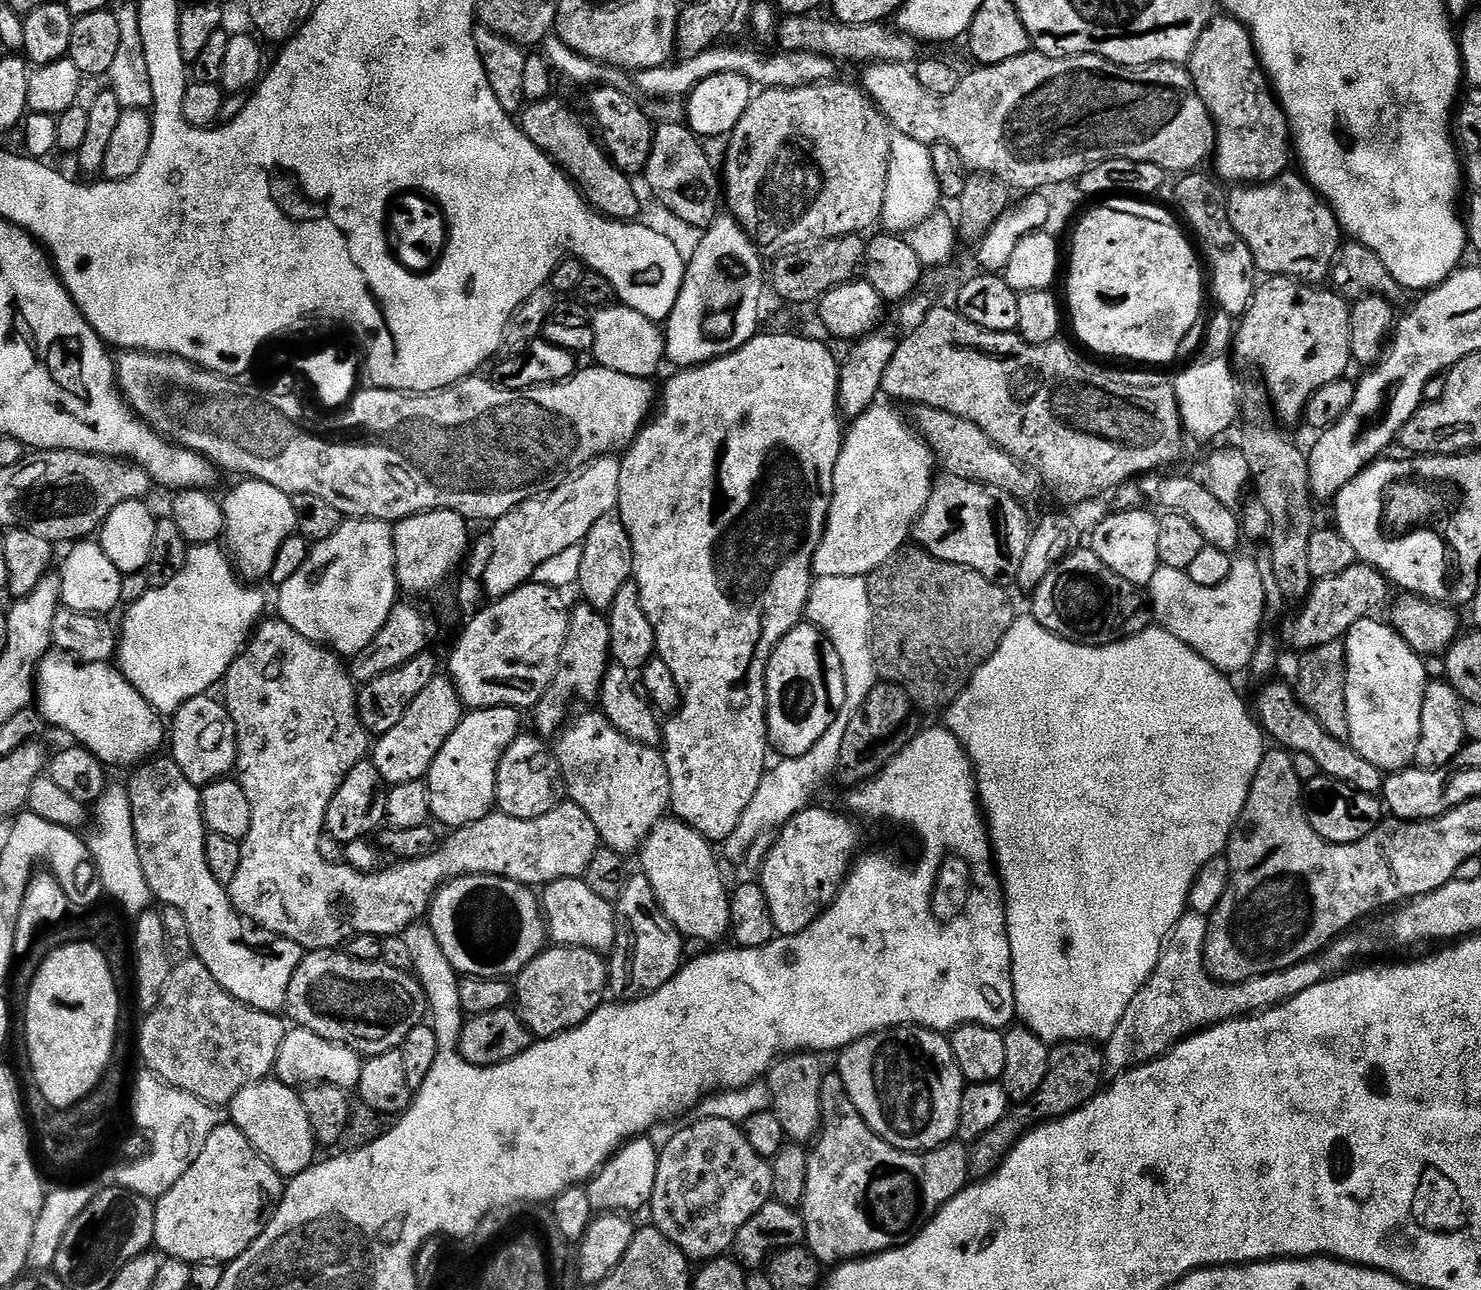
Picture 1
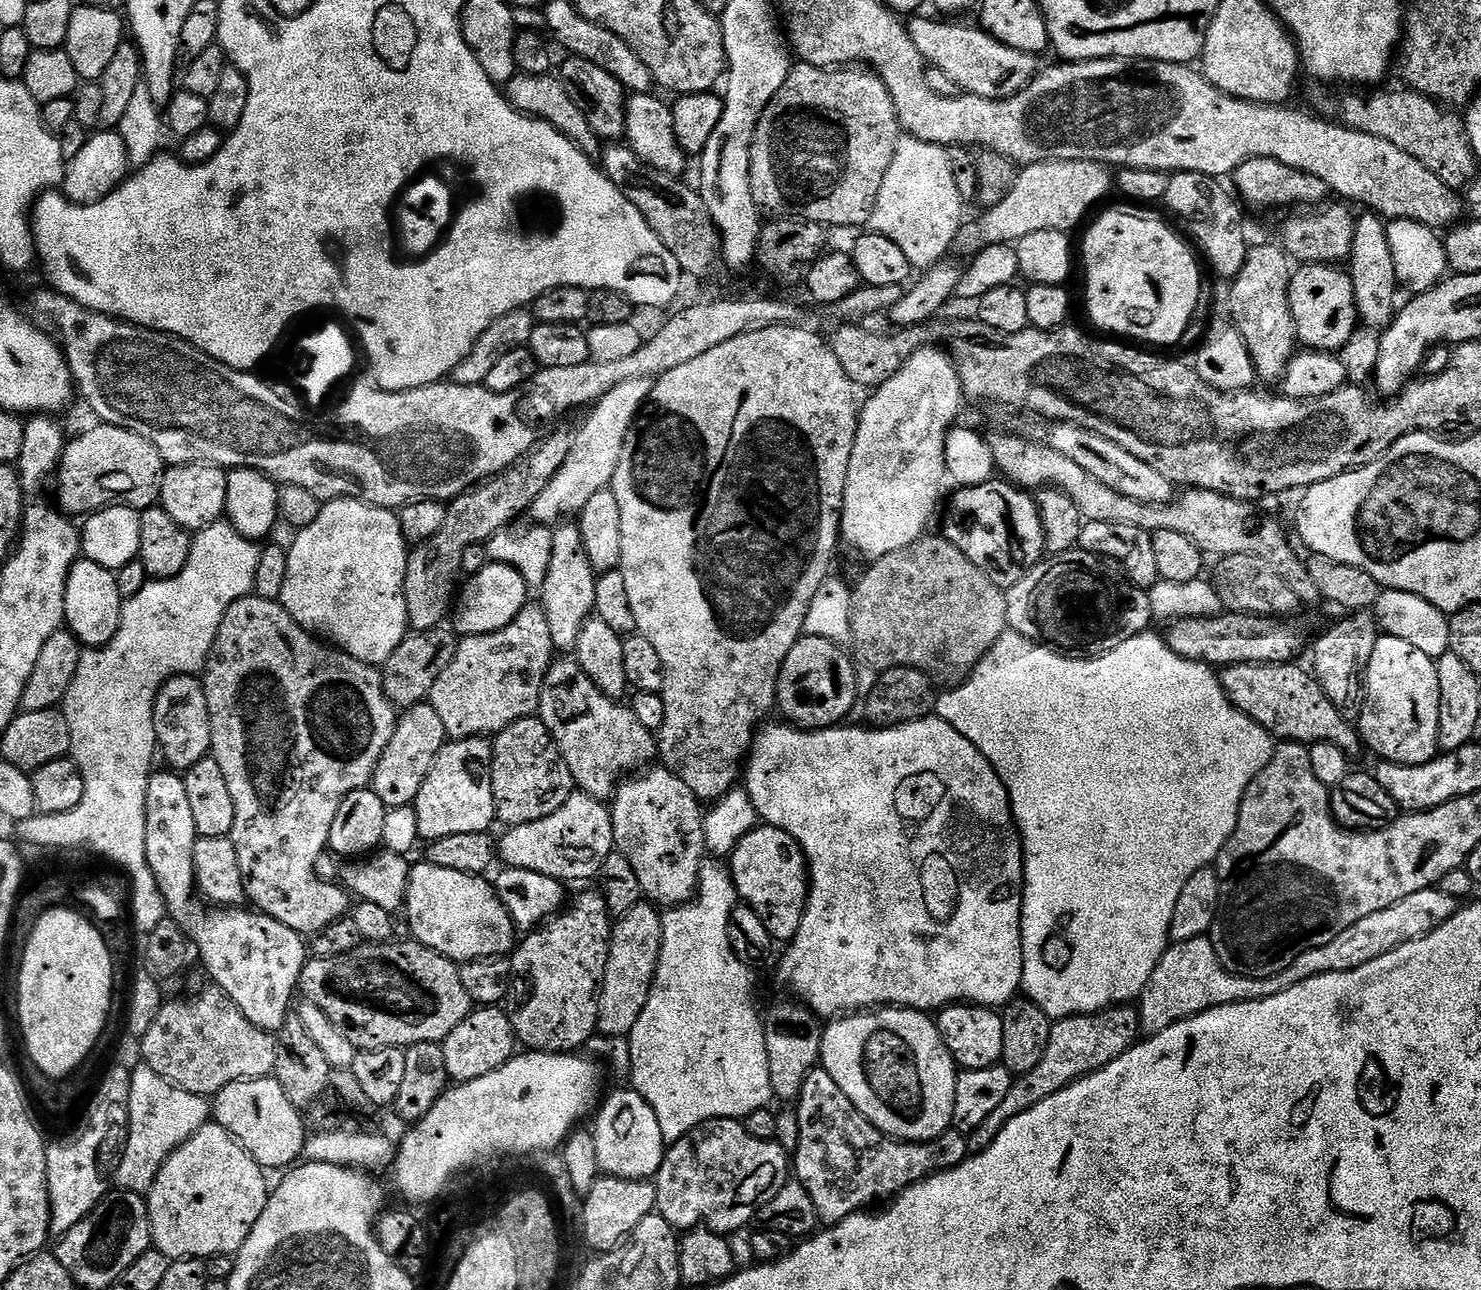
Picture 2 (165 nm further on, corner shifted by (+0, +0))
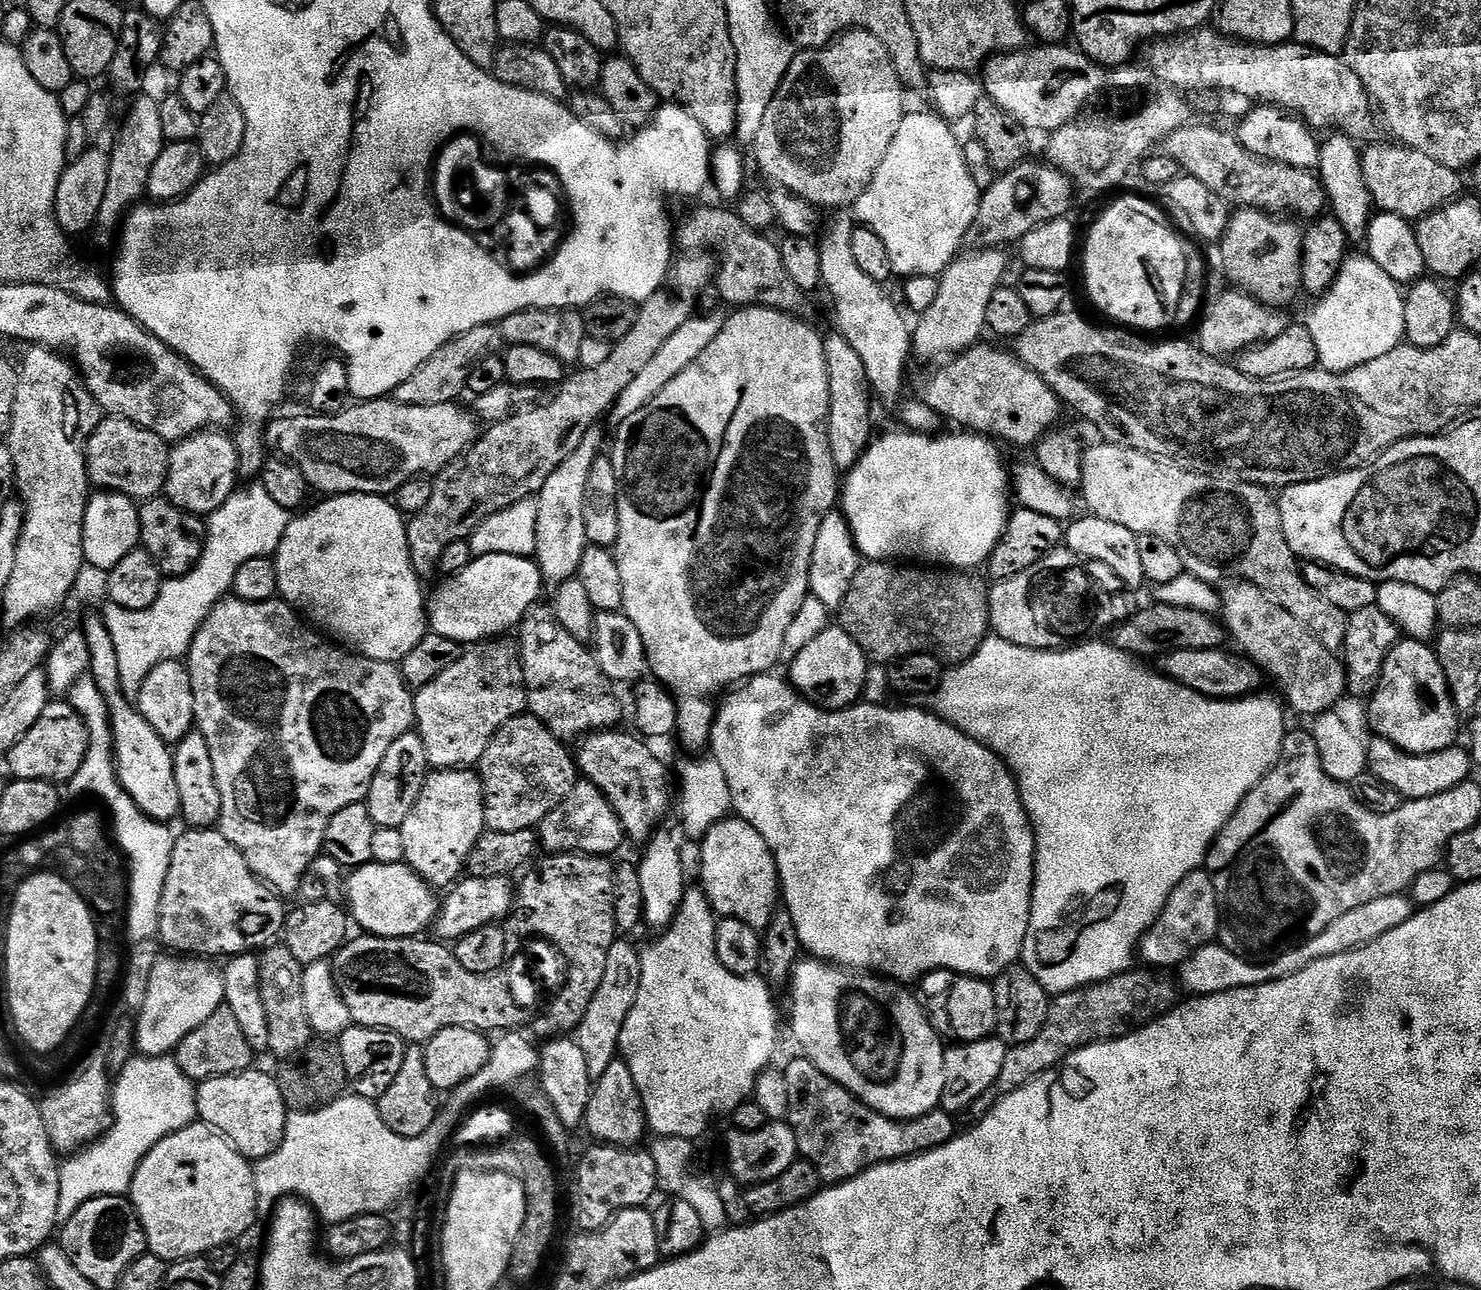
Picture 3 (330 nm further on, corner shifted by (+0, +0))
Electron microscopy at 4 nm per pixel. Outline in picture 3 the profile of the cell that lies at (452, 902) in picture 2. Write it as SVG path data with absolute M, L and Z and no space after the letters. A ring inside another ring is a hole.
M364 864L345 879L345 901L353 920L367 935L386 938L419 937L433 927L438 896L407 864Z

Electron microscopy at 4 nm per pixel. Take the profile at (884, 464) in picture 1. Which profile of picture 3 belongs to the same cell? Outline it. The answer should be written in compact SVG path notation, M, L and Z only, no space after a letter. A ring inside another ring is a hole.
M972 250L967 254L961 255L953 260L951 266L943 269L939 277L940 289L938 298L934 298L934 306L930 310L919 313L917 324L914 324L914 335L912 336L912 347L917 356L944 356L949 354L959 354L966 348L972 347L981 339L980 335L985 335L986 329L986 306L990 303L990 297L993 296L994 290L1002 286L1000 280L1004 276L1004 271L1008 268L1008 260L1003 256L1000 250Z

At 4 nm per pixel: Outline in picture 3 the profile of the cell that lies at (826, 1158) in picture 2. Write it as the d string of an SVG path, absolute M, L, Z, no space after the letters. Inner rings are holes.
M807 1058L792 1060L783 1065L782 1071L786 1078L786 1098L789 1099L788 1118L786 1123L794 1130L797 1153L808 1161L814 1170L818 1170L821 1181L825 1185L842 1184L846 1180L853 1180L858 1173L867 1168L877 1168L879 1164L891 1164L893 1160L906 1160L909 1156L920 1156L944 1144L949 1144L958 1134L953 1113L937 1110L926 1114L922 1118L913 1120L892 1120L881 1112L868 1108L859 1098L853 1096L836 1080L830 1077L818 1066L814 1066Z

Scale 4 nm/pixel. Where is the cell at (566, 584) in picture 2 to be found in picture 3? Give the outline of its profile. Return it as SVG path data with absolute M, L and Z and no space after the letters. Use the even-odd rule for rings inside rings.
M597 426L586 430L586 438L580 443L578 450L571 452L566 462L562 462L562 466L558 466L558 470L554 470L550 478L546 478L546 486L542 486L539 496L535 497L538 506L538 530L534 559L540 568L540 576L545 585L552 590L555 590L562 582L573 579L579 573L582 554L590 547L586 538L586 521L582 519L582 498L586 494L586 478L590 478L590 466L594 466L597 456L601 455L603 449L600 448L604 444L602 428Z

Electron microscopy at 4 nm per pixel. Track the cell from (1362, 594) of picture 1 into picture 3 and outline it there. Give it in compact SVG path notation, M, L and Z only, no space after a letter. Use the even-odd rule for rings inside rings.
M1153 603L1153 608L1144 608L1133 614L1129 620L1121 619L1111 629L1110 643L1119 652L1127 652L1133 658L1153 656L1159 658L1165 652L1178 650L1210 650L1220 648L1226 640L1226 632L1219 619L1211 620L1207 611L1192 606ZM1121 623L1121 624L1120 624ZM1120 624L1120 625L1119 625Z

